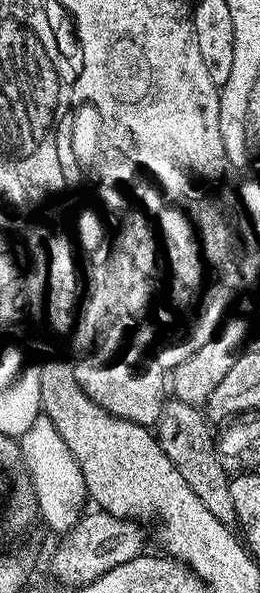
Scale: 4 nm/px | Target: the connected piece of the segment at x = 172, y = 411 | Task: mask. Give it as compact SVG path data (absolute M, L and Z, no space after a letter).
M175 399L165 400L160 418L154 426L157 443L166 451L166 459L178 467L182 479L186 479L190 491L198 495L198 500L206 506L206 511L214 515L229 527L236 525L236 512L234 511L234 499L230 499L230 474L220 461L216 450L216 437L214 429L203 408L182 403Z

